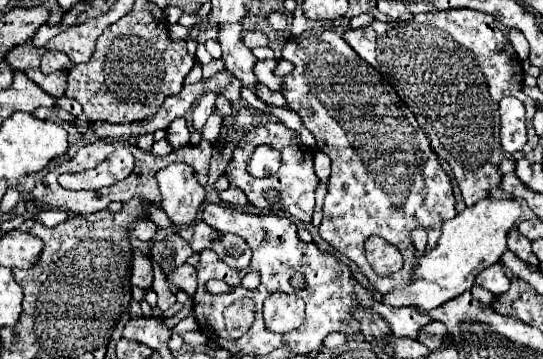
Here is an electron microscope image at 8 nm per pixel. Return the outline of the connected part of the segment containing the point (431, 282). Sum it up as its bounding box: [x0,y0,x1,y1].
[382,197,522,311]

